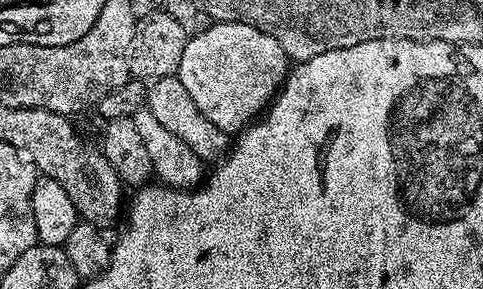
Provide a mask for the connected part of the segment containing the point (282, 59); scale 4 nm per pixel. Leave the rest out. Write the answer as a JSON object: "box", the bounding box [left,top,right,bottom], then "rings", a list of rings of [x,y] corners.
{"box":[176,21,289,135],"rings":[[[220,21],[187,38],[176,76],[200,113],[227,135],[234,135],[269,108],[289,70],[289,57],[272,35],[251,24]]]}

